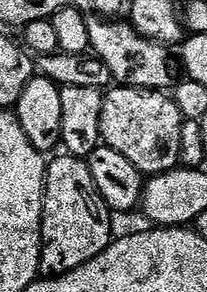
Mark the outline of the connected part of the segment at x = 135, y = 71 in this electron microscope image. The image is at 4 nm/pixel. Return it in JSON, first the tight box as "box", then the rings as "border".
{"box":[87,16,183,91],"border":[[[97,16],[87,17],[89,45],[95,48],[96,57],[107,64],[113,82],[123,86],[138,86],[140,90],[172,91],[183,78],[183,67],[178,55],[168,45],[143,36],[125,20],[102,20]]]}

